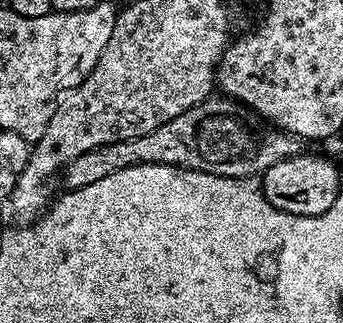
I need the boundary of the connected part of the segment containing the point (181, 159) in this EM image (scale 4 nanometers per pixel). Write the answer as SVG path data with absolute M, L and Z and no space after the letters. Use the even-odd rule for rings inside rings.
M216 98L204 99L186 109L186 113L178 113L174 121L166 121L166 125L158 125L158 129L142 133L142 137L114 141L82 153L64 166L63 186L73 191L82 185L94 185L94 181L102 181L102 177L110 177L110 173L118 173L118 169L143 163L184 167L188 171L201 171L218 177L250 179L263 176L264 171L270 169L270 165L278 165L278 161L301 154L302 143L296 136L287 135L285 131L265 123L235 99Z

